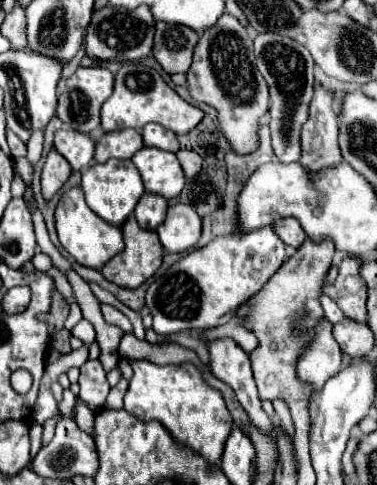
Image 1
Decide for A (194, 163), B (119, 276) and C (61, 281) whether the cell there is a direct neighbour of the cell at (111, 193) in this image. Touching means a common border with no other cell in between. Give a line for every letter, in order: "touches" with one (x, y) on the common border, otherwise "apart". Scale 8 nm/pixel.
A: apart
B: touches (126, 220)
C: apart

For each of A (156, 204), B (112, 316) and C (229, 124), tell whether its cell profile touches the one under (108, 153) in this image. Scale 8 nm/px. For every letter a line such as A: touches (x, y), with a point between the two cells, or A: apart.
A: apart
B: apart
C: apart

